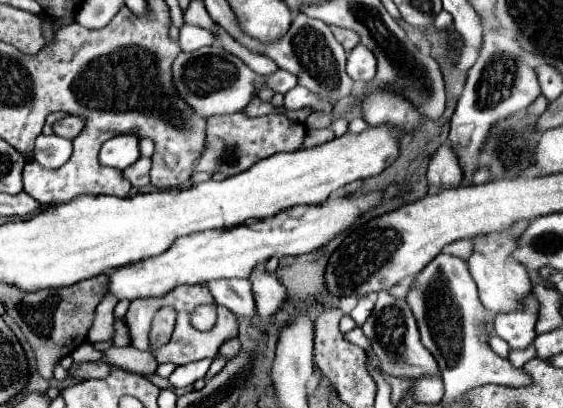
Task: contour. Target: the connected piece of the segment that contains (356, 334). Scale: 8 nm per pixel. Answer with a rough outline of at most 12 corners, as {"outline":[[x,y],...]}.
{"outline":[[361,328],[346,333],[349,342],[366,350],[371,341],[365,337]]}

